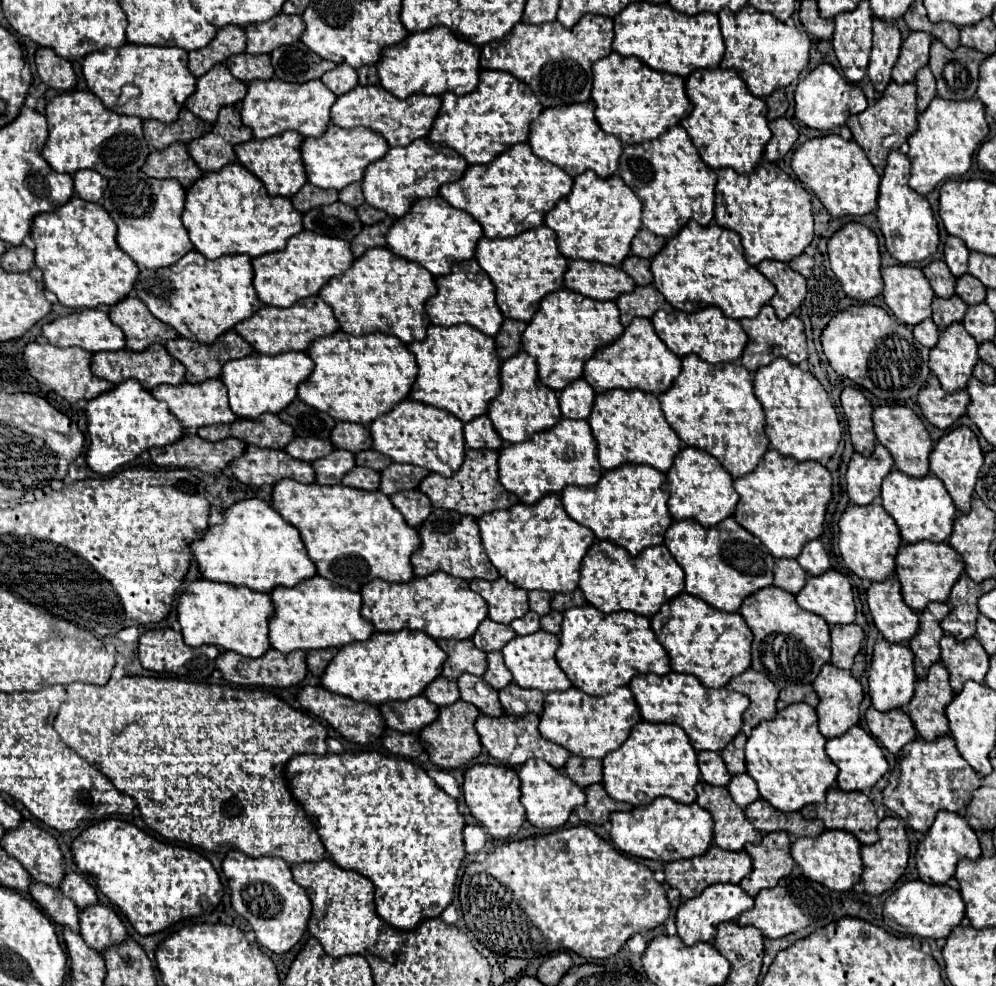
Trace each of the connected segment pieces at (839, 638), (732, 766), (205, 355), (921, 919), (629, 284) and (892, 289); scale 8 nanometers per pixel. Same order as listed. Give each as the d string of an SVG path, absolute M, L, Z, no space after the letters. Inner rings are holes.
M838 624L830 630L832 636L832 664L842 670L850 670L854 664L854 656L862 648L864 632L858 624Z
M740 732L724 750L722 750L722 758L728 766L728 772L732 776L736 774L744 774L746 772L746 760L744 760L744 744L746 744L746 734Z
M228 330L212 346L196 344L186 338L168 340L164 346L176 360L186 366L188 384L200 384L210 378L220 378L222 366L228 360L254 354L254 348L236 330Z
M912 880L902 884L898 890L894 890L886 904L884 904L884 922L900 932L900 934L912 934L922 938L948 938L952 928L960 926L964 920L966 908L964 900L958 890L952 890L950 886L938 886L938 884L926 884L922 880Z
M574 260L568 264L564 286L594 300L616 300L620 294L636 288L634 280L622 268L586 260Z
M890 266L882 270L882 280L884 280L884 300L888 304L888 308L892 310L892 314L898 318L900 324L908 324L908 326L916 326L920 322L924 322L926 318L932 316L932 298L934 292L930 288L930 282L926 280L924 272L920 268L914 266Z

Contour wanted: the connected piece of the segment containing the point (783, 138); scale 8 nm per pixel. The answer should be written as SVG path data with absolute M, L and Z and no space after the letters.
M786 118L772 120L770 122L770 130L772 130L772 140L766 146L764 156L770 162L776 162L776 160L784 158L790 152L790 148L798 140L798 132L796 132L796 128Z

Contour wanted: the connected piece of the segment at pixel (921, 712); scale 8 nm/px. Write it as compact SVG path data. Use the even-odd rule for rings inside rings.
M940 662L932 664L930 674L924 680L918 680L916 694L904 708L916 724L920 738L936 740L948 734L948 718L944 710L952 698L954 692L948 682L948 670Z

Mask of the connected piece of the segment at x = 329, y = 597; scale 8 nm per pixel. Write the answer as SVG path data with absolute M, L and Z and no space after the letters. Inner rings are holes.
M322 576L304 580L296 588L276 588L272 592L272 604L276 608L274 618L270 620L270 642L272 648L288 654L294 650L324 650L324 648L342 648L352 642L368 640L374 634L372 622L362 618L362 596L344 586L332 584Z

